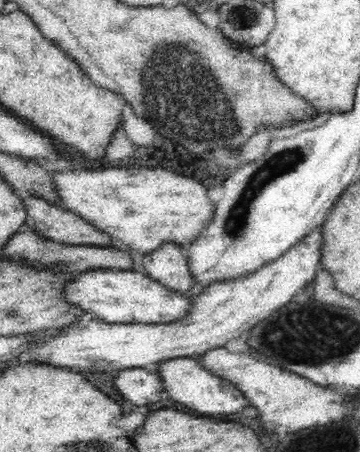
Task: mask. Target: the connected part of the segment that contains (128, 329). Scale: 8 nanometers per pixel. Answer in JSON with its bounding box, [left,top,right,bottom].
[16,226,324,375]

